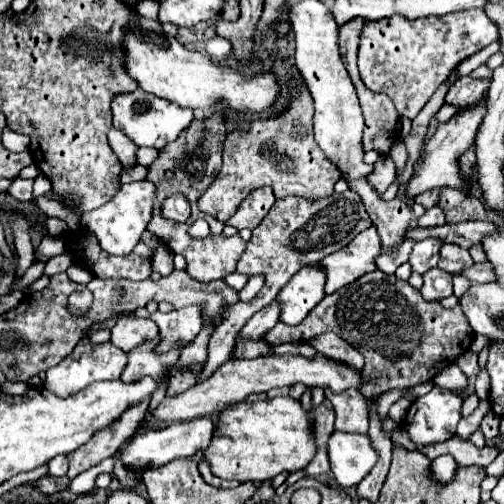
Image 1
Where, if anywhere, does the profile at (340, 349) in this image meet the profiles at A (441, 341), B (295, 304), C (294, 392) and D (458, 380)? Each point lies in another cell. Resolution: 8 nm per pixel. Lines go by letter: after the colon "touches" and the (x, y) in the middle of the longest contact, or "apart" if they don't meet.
A: touches (345, 341)
B: apart
C: apart
D: apart

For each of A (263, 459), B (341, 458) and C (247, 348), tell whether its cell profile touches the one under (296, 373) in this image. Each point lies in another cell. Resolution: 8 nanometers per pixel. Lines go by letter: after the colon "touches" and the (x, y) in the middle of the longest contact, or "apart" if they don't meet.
A: touches (227, 405)
B: apart
C: touches (251, 357)

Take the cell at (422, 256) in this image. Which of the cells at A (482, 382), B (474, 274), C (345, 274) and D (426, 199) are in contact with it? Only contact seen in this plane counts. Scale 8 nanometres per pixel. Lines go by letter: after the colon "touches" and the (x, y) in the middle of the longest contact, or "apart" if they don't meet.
A: apart
B: apart
C: apart
D: apart

